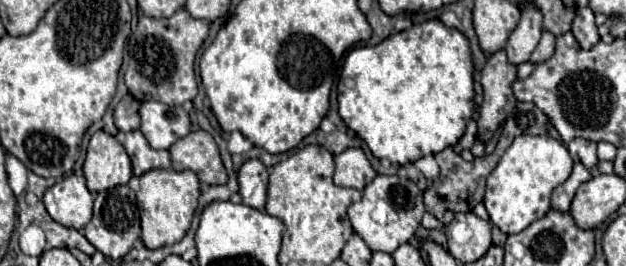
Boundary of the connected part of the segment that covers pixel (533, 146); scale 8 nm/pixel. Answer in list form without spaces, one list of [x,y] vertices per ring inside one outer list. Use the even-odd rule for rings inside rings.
[[[521,134],[501,156],[497,168],[487,178],[485,208],[491,222],[505,234],[517,234],[531,222],[543,218],[549,212],[549,198],[555,186],[563,184],[571,174],[571,156],[567,146],[549,134],[531,136]]]

